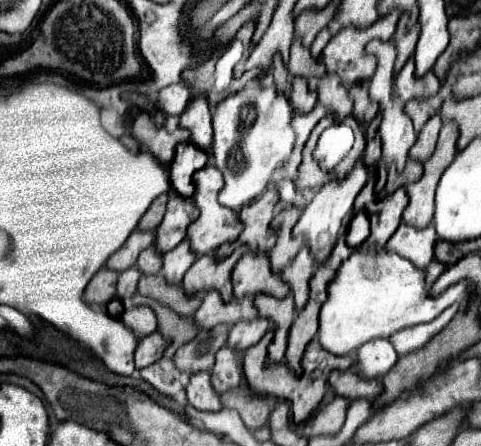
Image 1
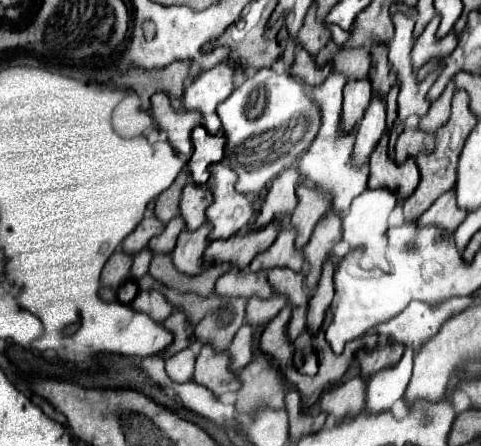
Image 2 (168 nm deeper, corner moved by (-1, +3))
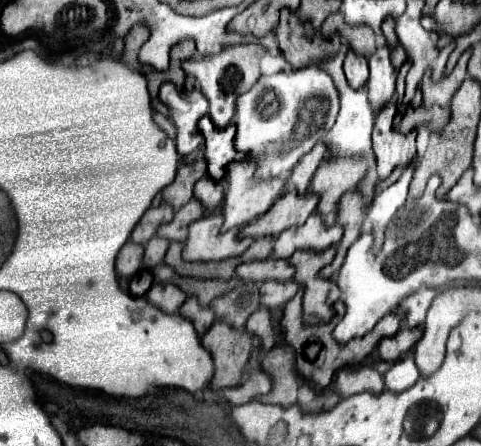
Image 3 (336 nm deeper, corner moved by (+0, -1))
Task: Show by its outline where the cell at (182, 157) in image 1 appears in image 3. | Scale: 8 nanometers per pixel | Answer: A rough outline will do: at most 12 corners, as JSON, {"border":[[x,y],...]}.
{"border":[[205,115],[205,139],[207,177],[221,181],[225,165],[243,159],[233,147],[235,125],[213,129]]}

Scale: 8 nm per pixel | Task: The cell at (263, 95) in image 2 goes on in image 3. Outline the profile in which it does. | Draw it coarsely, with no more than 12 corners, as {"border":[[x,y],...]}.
{"border":[[261,75],[237,97],[255,181],[287,177],[337,117],[331,77]]}

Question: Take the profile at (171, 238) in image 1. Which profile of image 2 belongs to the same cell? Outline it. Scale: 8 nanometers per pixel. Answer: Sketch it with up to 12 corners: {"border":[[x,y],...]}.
{"border":[[190,181],[182,191],[180,215],[198,229],[212,205],[212,191]]}

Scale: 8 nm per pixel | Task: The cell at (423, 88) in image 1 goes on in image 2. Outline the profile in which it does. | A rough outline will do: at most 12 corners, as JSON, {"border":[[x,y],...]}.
{"border":[[436,15],[412,49],[418,69],[432,57],[452,53],[458,35],[450,31],[438,39],[440,17]]}

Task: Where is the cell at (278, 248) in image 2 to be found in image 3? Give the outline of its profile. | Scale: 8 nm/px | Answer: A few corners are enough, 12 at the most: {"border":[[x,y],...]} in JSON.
{"border":[[313,213],[301,227],[275,237],[271,259],[295,251],[323,253],[337,245],[341,227],[325,229]]}

